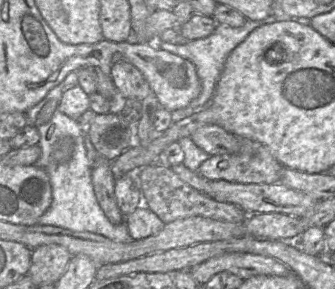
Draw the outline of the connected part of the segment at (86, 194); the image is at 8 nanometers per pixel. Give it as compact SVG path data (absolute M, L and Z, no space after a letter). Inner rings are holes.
M71 71L39 103L25 112L26 124L37 128L40 134L37 145L41 149L41 155L33 165L47 173L52 189L52 202L37 224L96 233L116 242L129 243L134 239L129 235L125 220L117 225L112 224L94 193L91 171L100 154L79 124L80 117L89 107L89 95L80 87L77 71Z

